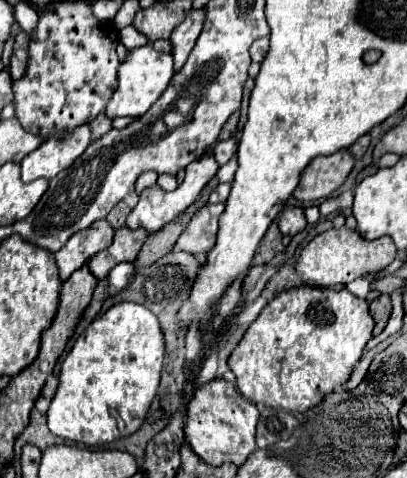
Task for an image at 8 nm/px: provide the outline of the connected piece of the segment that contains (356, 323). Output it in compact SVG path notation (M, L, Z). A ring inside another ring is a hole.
M294 286L280 292L262 314L250 324L242 342L232 352L228 364L236 374L238 392L254 402L268 408L282 408L288 412L306 412L320 404L326 394L348 382L354 364L360 360L364 346L372 338L374 320L368 312L368 302L352 296L346 288L314 288Z

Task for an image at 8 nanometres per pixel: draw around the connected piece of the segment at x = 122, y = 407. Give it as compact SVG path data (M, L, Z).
M134 302L114 304L108 312L104 312L100 318L92 320L86 326L86 330L76 338L72 350L64 358L60 370L60 386L46 412L50 432L60 438L80 442L86 446L108 444L118 438L134 434L142 426L148 408L158 392L164 354L166 354L164 334L158 318L150 310Z

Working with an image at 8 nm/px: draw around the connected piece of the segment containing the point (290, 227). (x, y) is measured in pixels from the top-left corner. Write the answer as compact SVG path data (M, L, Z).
M294 206L294 208L286 208L282 212L282 218L280 218L278 226L280 226L280 232L282 234L296 236L298 232L302 232L308 226L308 220L304 216L304 210L298 208L298 206Z

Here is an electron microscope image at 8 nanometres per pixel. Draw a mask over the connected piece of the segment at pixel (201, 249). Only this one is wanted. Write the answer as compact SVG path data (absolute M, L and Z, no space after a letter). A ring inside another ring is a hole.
M206 204L200 208L178 238L178 248L188 254L208 254L216 244L218 218L222 212L224 204Z

